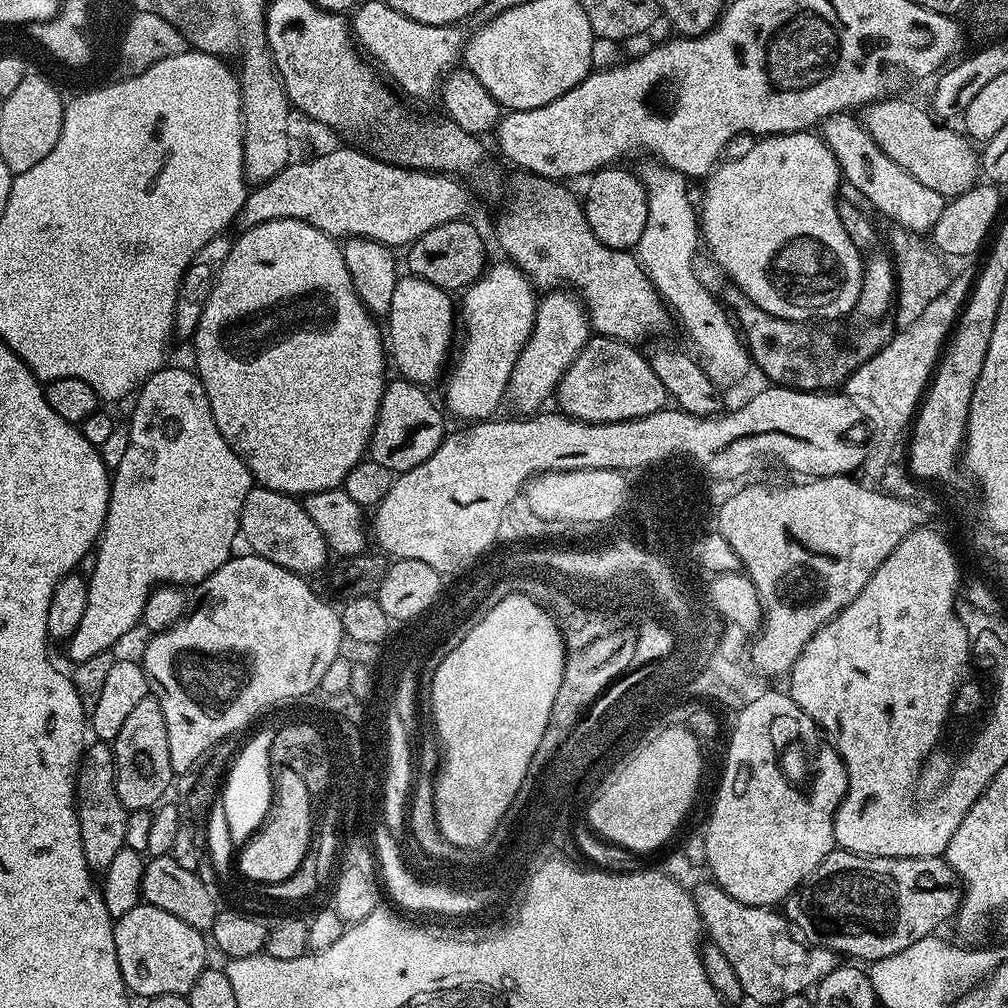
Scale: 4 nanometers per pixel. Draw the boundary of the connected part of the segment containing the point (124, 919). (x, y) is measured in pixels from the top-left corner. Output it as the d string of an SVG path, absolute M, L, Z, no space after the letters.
M143 902L127 914L115 917L114 946L124 986L133 997L151 998L162 994L187 996L194 982L198 982L210 964L210 944L205 933L194 926L186 926L182 918L174 918L174 914L166 914L166 910L158 910L158 906Z

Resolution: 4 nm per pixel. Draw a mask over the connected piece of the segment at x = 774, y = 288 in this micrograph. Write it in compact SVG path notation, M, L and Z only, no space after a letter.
M815 131L806 132L779 132L777 136L765 136L755 141L756 145L749 150L745 156L732 160L729 164L721 163L708 173L704 184L704 201L698 204L698 219L702 231L708 236L708 241L716 248L717 257L724 264L725 277L732 280L731 283L739 288L745 296L766 310L772 316L783 320L802 320L813 322L839 321L852 315L852 299L858 291L856 287L856 274L859 263L854 258L852 244L846 243L846 230L838 218L838 206L836 201L840 184L842 188L842 177L840 167L834 158L834 154L824 145L823 139Z

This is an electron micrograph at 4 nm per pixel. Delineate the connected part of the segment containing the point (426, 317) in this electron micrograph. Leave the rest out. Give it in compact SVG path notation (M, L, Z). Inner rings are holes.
M404 274L397 279L386 317L386 344L390 349L391 363L392 360L396 363L400 371L397 373L403 379L412 380L421 386L429 386L436 379L436 383L441 379L458 332L458 312L454 304L452 308L452 300L449 293L417 276Z

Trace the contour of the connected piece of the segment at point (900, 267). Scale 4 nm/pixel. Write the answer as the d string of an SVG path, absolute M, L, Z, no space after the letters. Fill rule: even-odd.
M891 225L888 232L887 251L892 257L896 274L896 295L894 297L894 324L897 329L914 326L914 321L946 290L950 271L943 264L941 253L921 233L912 232L900 225ZM925 240L925 241L924 241ZM941 260L941 261L940 261Z

